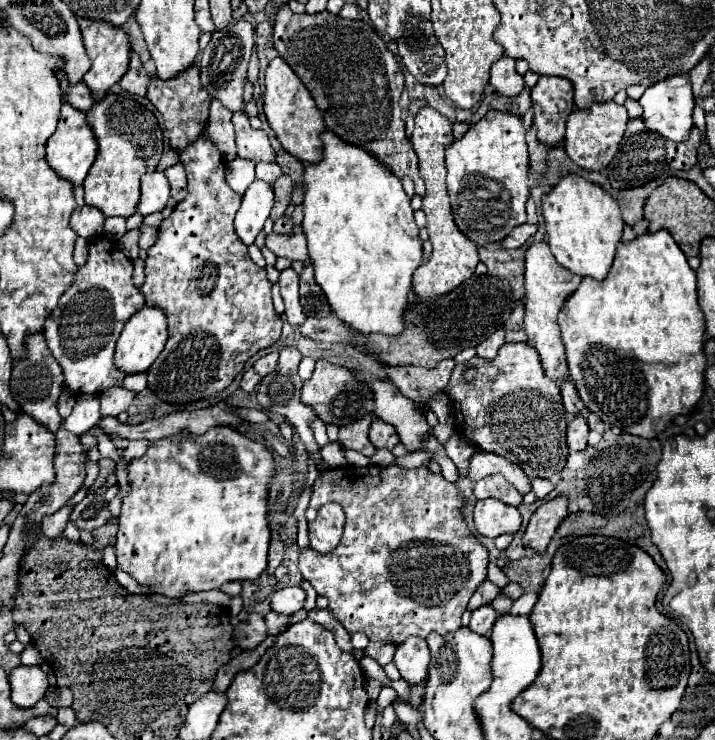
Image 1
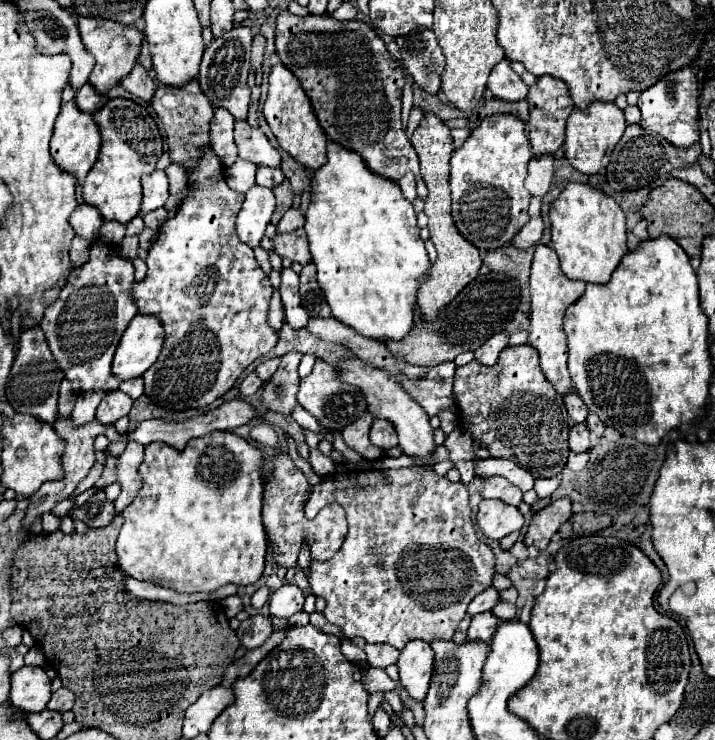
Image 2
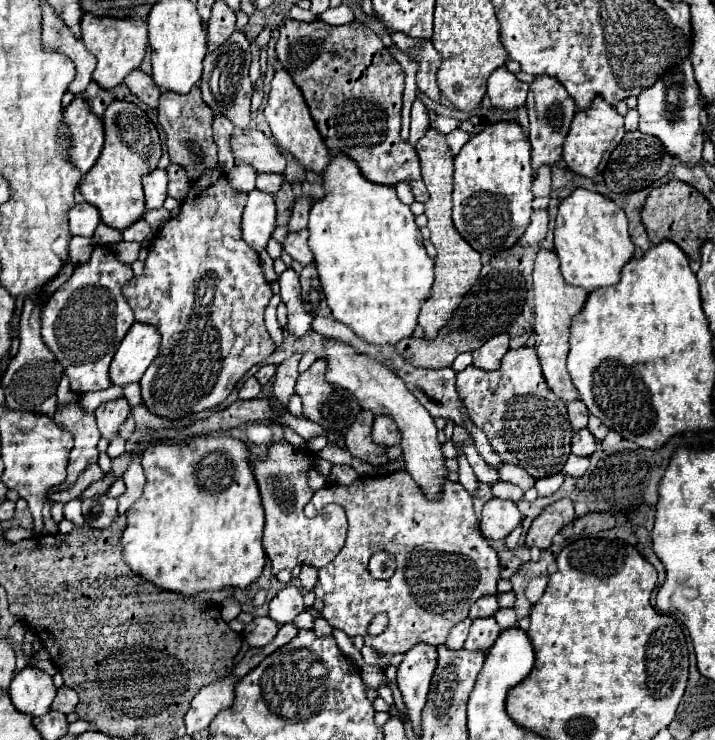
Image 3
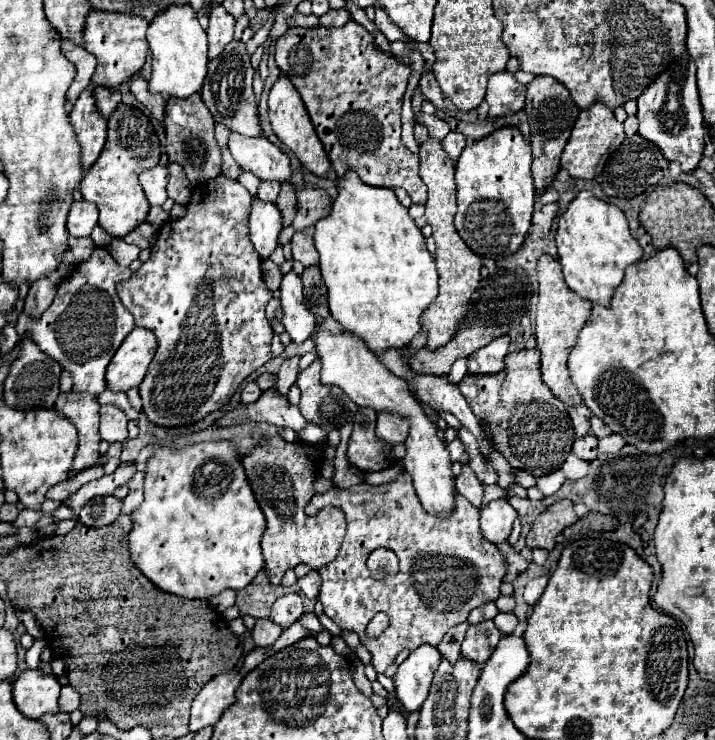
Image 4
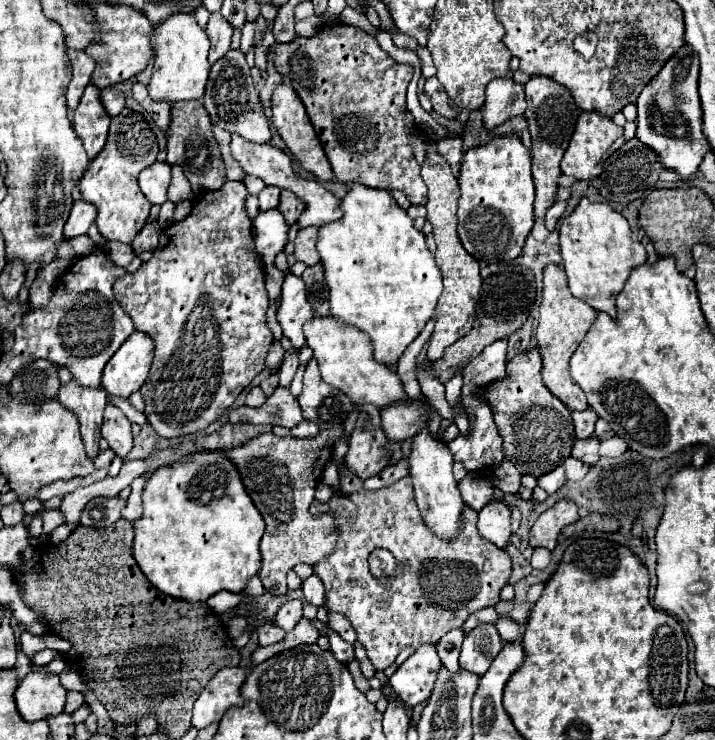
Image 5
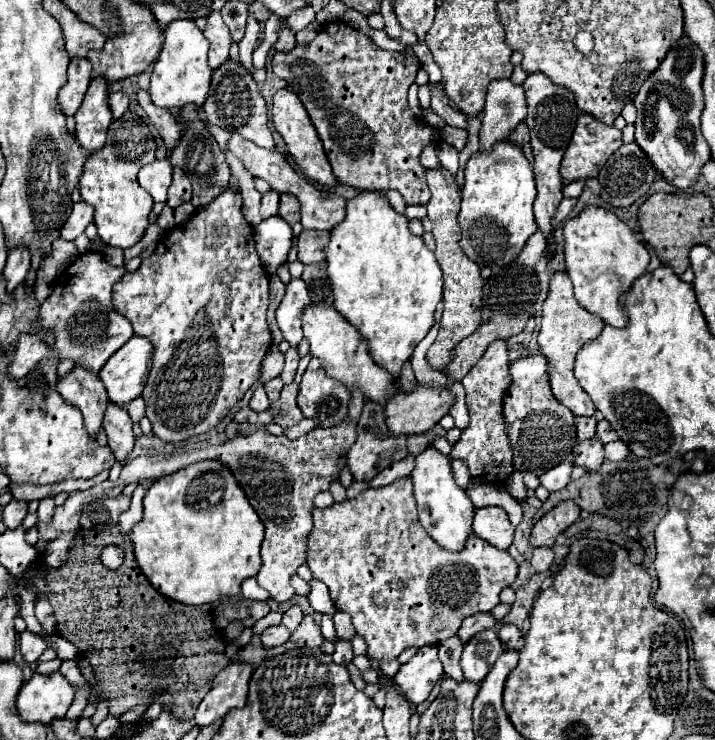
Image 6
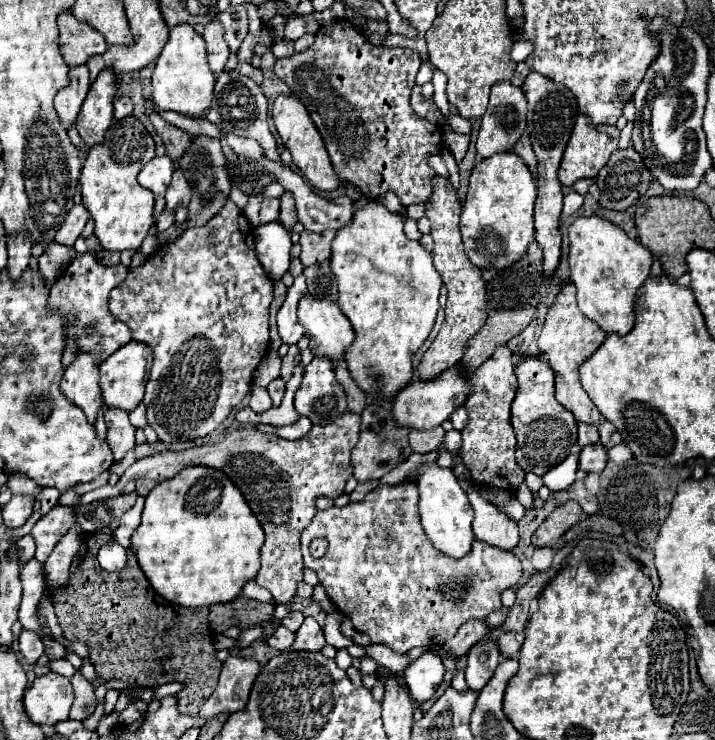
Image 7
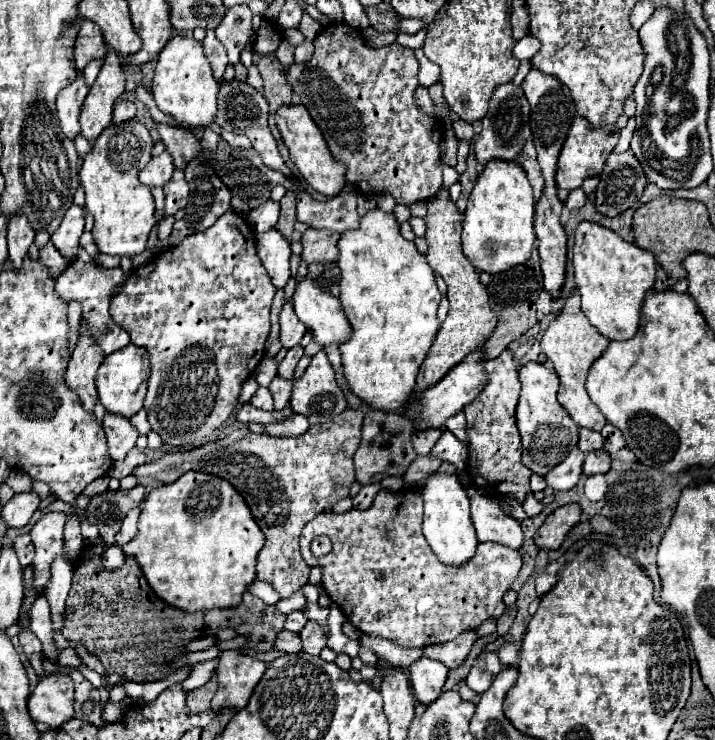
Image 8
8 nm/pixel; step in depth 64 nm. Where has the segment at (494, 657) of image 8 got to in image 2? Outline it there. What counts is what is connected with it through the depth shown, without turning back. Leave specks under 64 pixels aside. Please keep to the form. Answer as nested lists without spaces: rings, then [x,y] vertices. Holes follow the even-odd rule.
[[[480,612],[480,616],[474,616],[468,628],[468,638],[470,640],[484,640],[490,642],[492,634],[496,632],[498,626],[498,618],[492,612]]]

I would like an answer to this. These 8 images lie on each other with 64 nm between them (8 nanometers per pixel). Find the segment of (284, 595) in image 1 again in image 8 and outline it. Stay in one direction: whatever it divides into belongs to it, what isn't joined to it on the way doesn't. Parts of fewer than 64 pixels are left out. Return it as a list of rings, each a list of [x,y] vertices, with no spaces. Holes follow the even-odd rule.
[[[292,612],[292,614],[286,616],[286,624],[284,624],[284,628],[290,630],[290,632],[300,632],[300,630],[304,628],[306,622],[308,622],[308,620],[306,620],[306,616],[304,616],[302,612]]]

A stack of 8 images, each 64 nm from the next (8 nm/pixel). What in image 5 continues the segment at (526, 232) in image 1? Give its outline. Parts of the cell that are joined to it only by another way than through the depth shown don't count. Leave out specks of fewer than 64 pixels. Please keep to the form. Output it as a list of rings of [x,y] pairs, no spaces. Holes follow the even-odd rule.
[[[556,202],[556,204],[552,204],[552,208],[548,208],[546,218],[544,218],[544,224],[548,226],[550,232],[554,230],[554,226],[556,226],[556,222],[558,222],[558,218],[562,216],[564,208],[566,208],[566,202]]]

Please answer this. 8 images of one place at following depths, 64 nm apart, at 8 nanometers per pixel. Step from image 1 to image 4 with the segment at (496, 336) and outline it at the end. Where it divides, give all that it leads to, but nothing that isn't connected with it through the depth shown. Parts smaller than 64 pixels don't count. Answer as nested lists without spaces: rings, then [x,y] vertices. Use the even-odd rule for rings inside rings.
[[[500,336],[486,344],[476,352],[476,356],[468,358],[468,372],[470,374],[496,374],[504,368],[504,356],[508,354],[510,336]]]

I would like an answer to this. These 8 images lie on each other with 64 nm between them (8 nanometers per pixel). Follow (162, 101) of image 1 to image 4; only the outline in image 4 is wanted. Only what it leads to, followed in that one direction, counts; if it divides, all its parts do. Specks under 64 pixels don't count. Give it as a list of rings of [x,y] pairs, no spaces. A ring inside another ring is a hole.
[[[200,94],[190,96],[188,100],[176,100],[174,96],[168,98],[164,108],[164,130],[166,130],[166,154],[170,162],[178,162],[180,166],[184,166],[184,172],[192,186],[202,184],[220,174],[222,158],[220,148],[214,140],[214,120],[206,104],[202,102]]]

